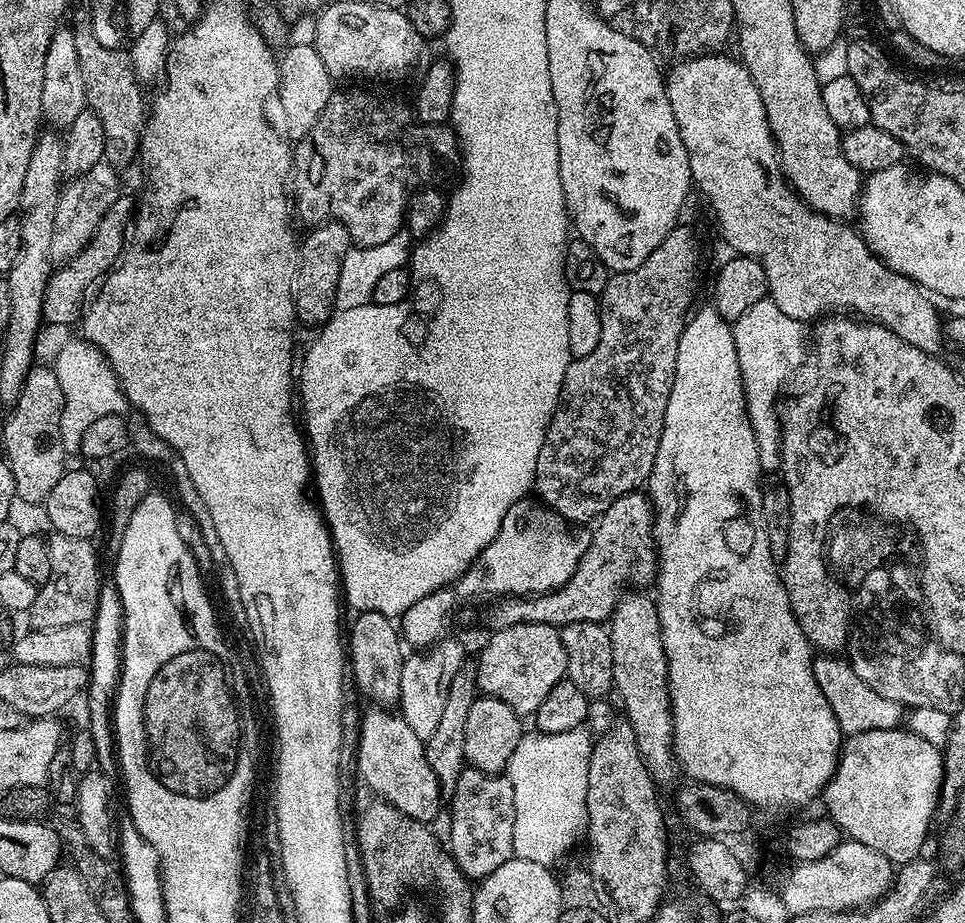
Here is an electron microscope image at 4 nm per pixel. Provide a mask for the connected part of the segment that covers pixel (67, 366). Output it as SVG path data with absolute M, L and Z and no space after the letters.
M77 338L68 340L60 348L56 356L54 371L58 378L58 386L62 386L64 413L62 414L62 442L65 453L79 453L84 443L87 428L98 418L124 414L130 405L120 388L120 380L108 365L108 359L90 343L89 340Z

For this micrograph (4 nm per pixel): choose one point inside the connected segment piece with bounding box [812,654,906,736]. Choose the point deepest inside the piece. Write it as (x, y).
(857, 707)

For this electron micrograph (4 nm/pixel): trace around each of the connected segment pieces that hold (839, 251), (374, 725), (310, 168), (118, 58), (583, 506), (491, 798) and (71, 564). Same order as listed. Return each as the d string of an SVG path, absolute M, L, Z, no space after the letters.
M701 54L699 56L681 59L679 62L673 63L676 65L673 66L672 73L669 71L666 76L670 110L674 110L674 118L678 122L678 134L682 134L682 142L686 146L692 183L695 191L697 193L700 191L708 199L708 204L712 207L713 214L716 215L716 224L720 227L721 238L733 248L731 250L733 253L754 258L762 266L762 270L766 270L768 296L774 302L774 306L778 306L778 310L782 310L782 314L790 314L790 318L801 322L809 322L808 320L812 319L812 321L815 321L817 318L823 318L829 314L851 314L853 317L865 322L886 326L886 330L898 334L898 338L910 342L910 346L914 346L918 350L933 354L939 353L941 351L939 349L940 343L945 343L946 332L942 327L942 320L940 324L940 316L936 313L935 306L931 304L933 301L929 299L919 284L916 284L902 274L898 274L894 270L890 270L878 257L873 256L871 250L868 249L866 242L862 239L859 231L855 227L847 228L844 225L847 223L841 222L839 219L824 216L821 212L812 211L788 187L788 181L784 179L784 173L780 167L780 154L776 150L776 143L774 142L772 131L766 118L766 108L762 106L762 94L758 94L758 86L754 86L754 78L750 78L750 74L744 68L743 63L739 59L733 58L731 60L730 57L724 55Z
M384 706L369 707L369 712L365 711L360 717L360 744L356 747L356 766L358 776L363 783L368 784L370 790L376 798L385 800L394 810L402 810L415 820L432 822L432 819L440 812L440 783L432 770L430 764L426 762L426 750L424 741L406 726L403 716Z
M333 91L332 97L326 102L326 110L314 122L314 126L308 131L294 148L294 212L308 223L308 226L327 224L330 220L336 220L350 234L353 245L366 248L379 246L393 238L394 234L405 227L404 211L408 209L408 197L413 190L419 190L429 186L439 185L439 180L444 180L456 168L458 161L458 141L456 133L451 127L444 124L422 124L416 119L413 109L404 104L395 104L392 100L379 100L376 96L367 96L364 92L340 92Z
M82 2L76 10L74 8L71 16L70 27L78 49L79 65L82 66L85 105L99 118L104 128L107 163L124 170L132 158L137 157L144 132L146 100L144 104L139 76L127 51L104 48L98 43L92 23L94 12L87 3Z
M683 226L674 227L670 230L670 234L666 234L666 238L658 246L658 250L654 250L654 254L650 254L650 258L646 258L646 262L642 262L642 266L638 266L635 270L611 273L606 282L606 290L602 290L602 294L598 298L600 317L602 318L602 334L598 334L598 346L594 346L594 350L589 356L575 357L566 370L566 378L562 382L562 390L560 391L560 403L554 410L552 421L548 424L548 432L544 435L544 447L540 449L538 454L534 485L534 492L539 503L553 508L562 519L573 525L587 525L588 519L591 521L593 518L601 516L618 498L622 498L627 492L643 489L648 483L648 476L652 472L654 458L658 450L658 442L662 438L662 422L666 414L670 386L674 382L674 374L676 373L678 338L682 338L682 330L688 325L690 313L694 308L692 299L696 296L696 255L699 252L699 246L692 241L691 230L683 228Z
M467 766L458 774L456 788L450 793L452 800L452 829L447 843L453 860L461 874L469 881L486 879L502 862L512 859L514 850L514 786L507 775L483 772Z
M52 532L47 537L48 549L50 550L50 578L45 584L39 585L34 606L26 614L33 629L54 628L58 624L88 624L96 617L98 610L98 598L100 597L100 564L96 561L96 552L92 549L91 539L79 540L64 536L60 532Z

